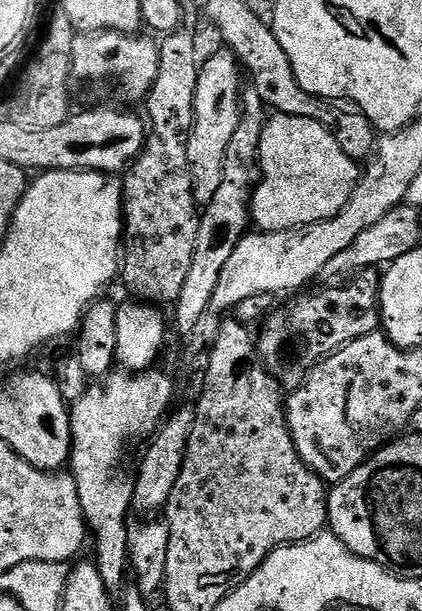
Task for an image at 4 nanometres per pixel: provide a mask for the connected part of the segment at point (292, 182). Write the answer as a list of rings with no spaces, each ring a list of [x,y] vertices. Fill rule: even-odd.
[[[276,113],[262,133],[260,174],[260,184],[252,194],[251,222],[262,231],[285,231],[342,213],[362,171],[357,160],[342,153],[329,128],[306,117]]]

